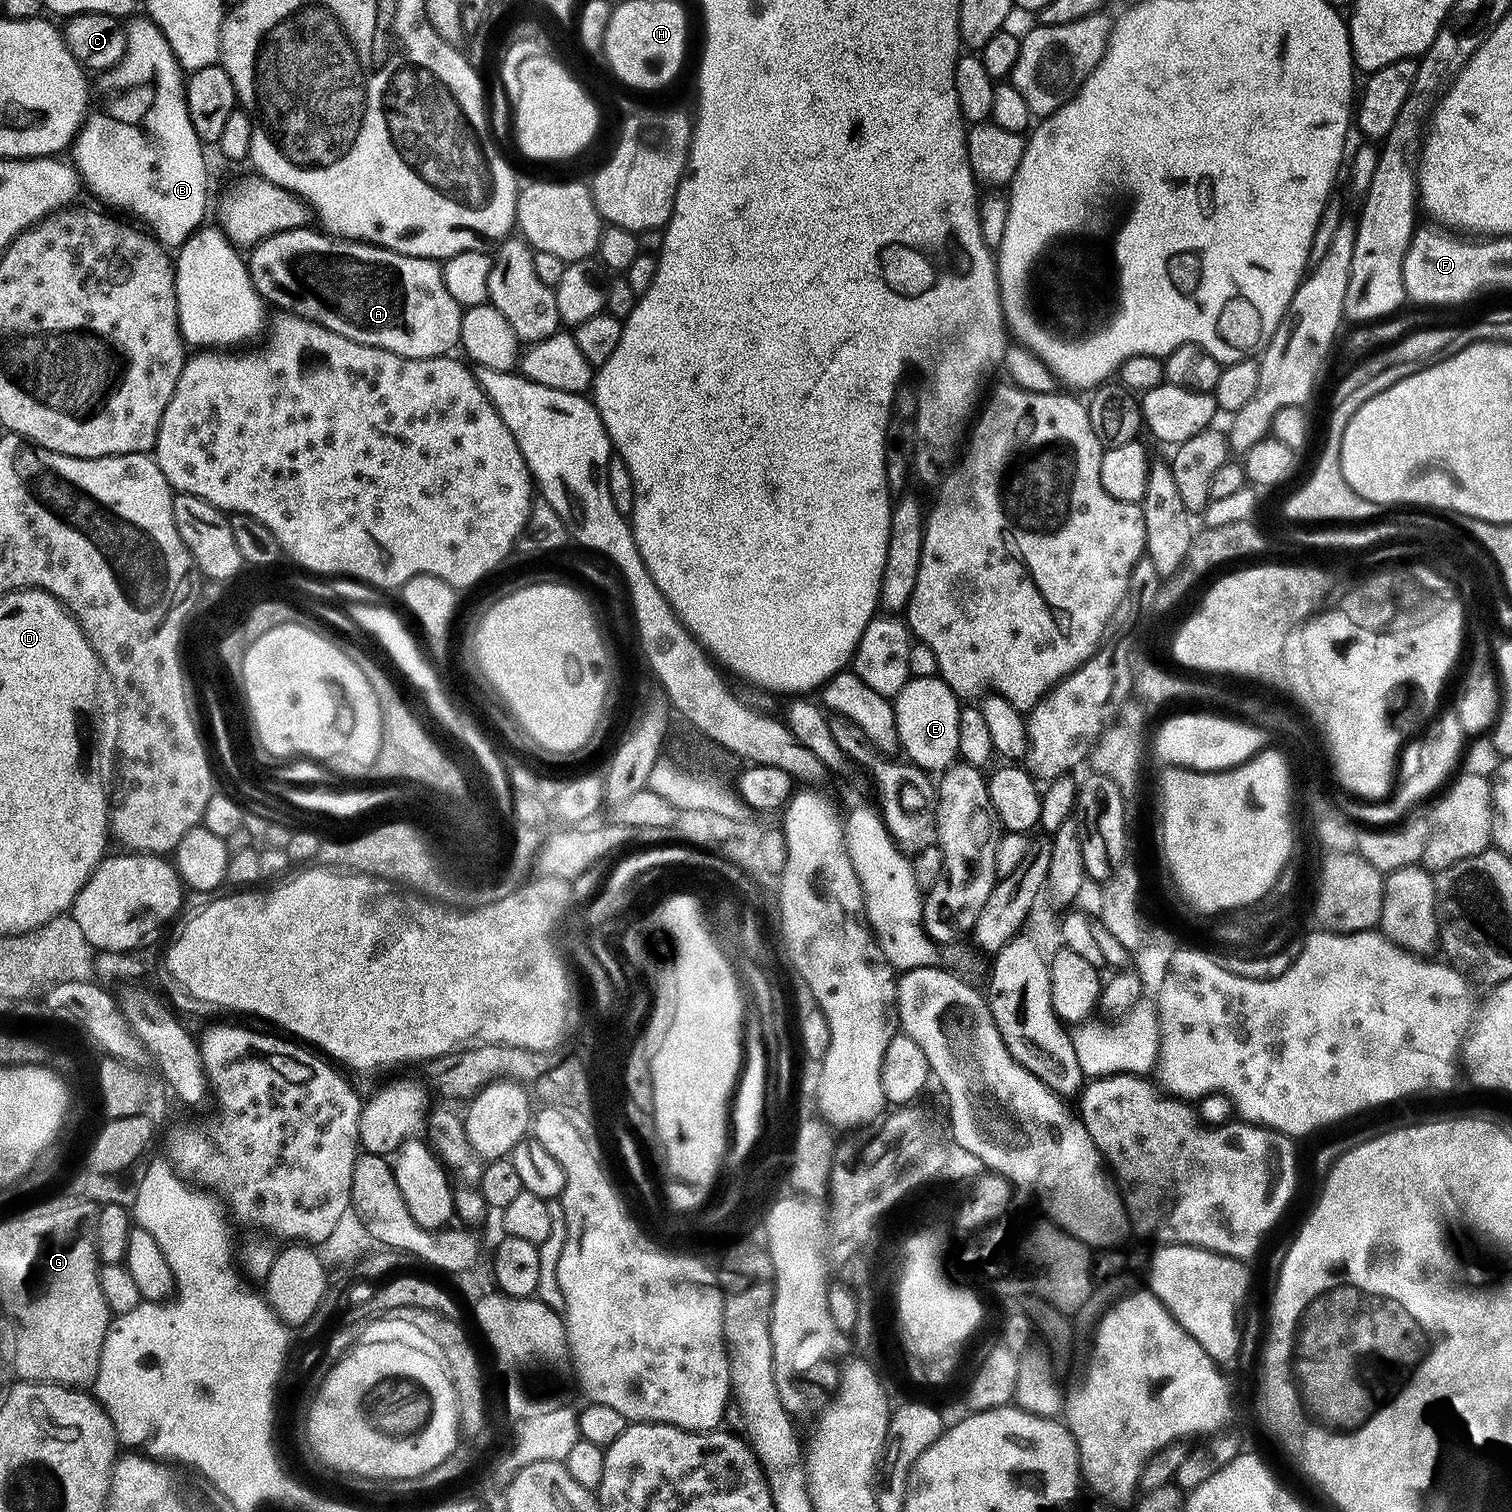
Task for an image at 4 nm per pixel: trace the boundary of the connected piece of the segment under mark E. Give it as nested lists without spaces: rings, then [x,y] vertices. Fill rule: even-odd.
[[[939,675],[912,676],[894,698],[892,709],[896,715],[896,736],[899,747],[909,761],[929,774],[940,774],[957,763],[958,718],[962,704],[941,680]]]

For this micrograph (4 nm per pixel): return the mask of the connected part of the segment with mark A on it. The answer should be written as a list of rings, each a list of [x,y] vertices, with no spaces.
[[[305,226],[279,232],[251,249],[246,260],[248,272],[252,275],[256,293],[269,305],[277,304],[280,307],[277,309],[301,316],[334,334],[342,334],[342,338],[385,348],[402,358],[446,356],[453,351],[452,347],[455,349],[459,345],[462,309],[454,298],[450,298],[437,261],[421,256],[403,256],[374,244],[333,238],[313,228]]]

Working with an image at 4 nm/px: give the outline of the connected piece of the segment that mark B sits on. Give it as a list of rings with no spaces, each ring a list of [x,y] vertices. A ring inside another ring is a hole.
[[[136,19],[126,24],[128,37],[122,62],[99,77],[104,108],[89,111],[84,117],[70,149],[70,160],[80,173],[83,187],[109,204],[104,206],[145,220],[165,248],[178,250],[205,223],[206,148],[190,126],[184,97],[186,76],[174,58],[174,50],[170,50],[170,42],[151,20]]]

